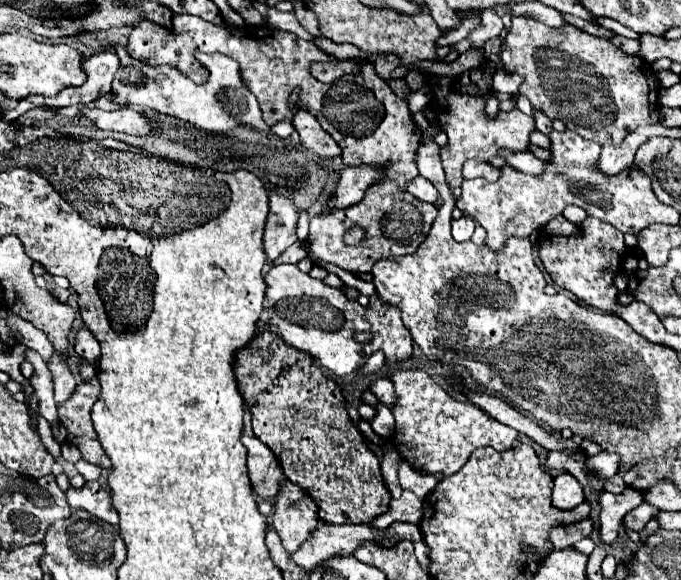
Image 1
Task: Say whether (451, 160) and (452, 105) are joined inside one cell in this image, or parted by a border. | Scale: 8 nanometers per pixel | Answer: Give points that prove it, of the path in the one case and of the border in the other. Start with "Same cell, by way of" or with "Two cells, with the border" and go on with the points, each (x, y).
Same cell, by way of (458, 133)

